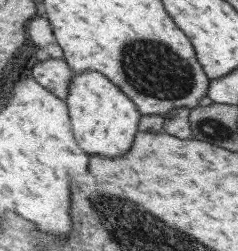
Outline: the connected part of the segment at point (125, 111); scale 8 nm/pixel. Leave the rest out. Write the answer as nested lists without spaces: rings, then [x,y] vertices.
[[[86,70],[74,72],[68,84],[67,111],[70,127],[78,145],[88,154],[116,157],[130,149],[139,131],[141,113],[136,104],[105,75]]]

